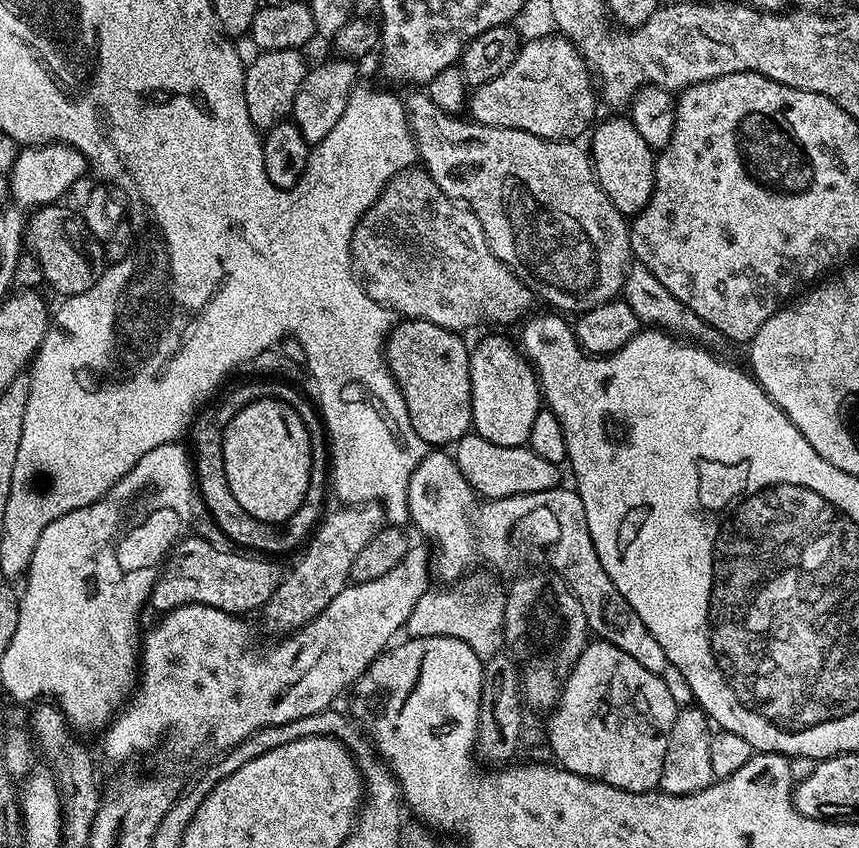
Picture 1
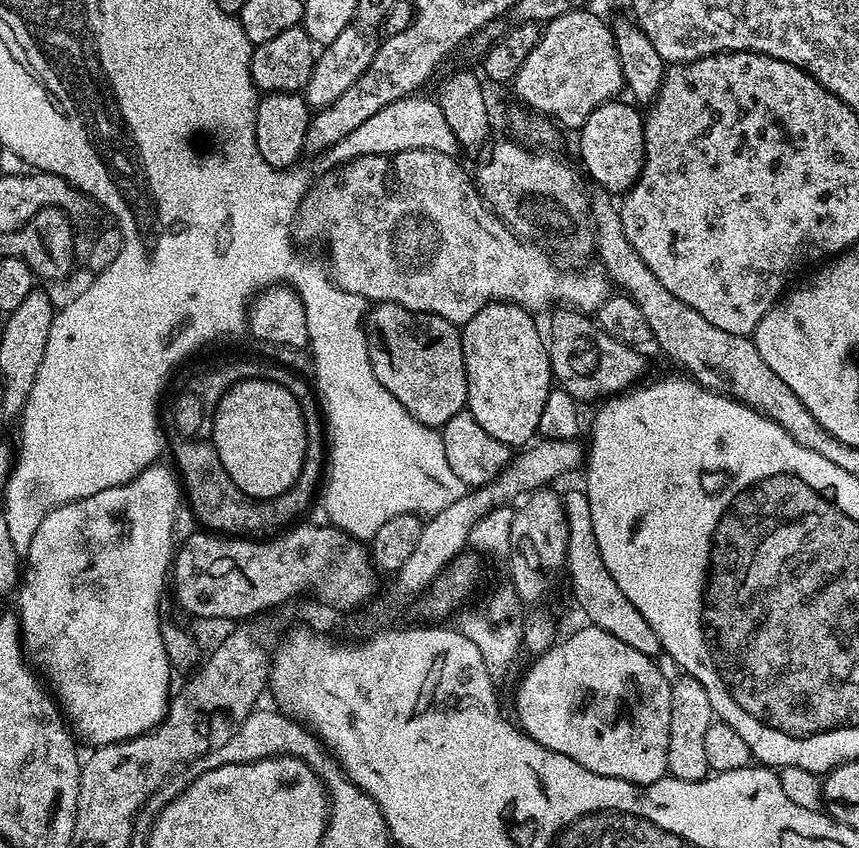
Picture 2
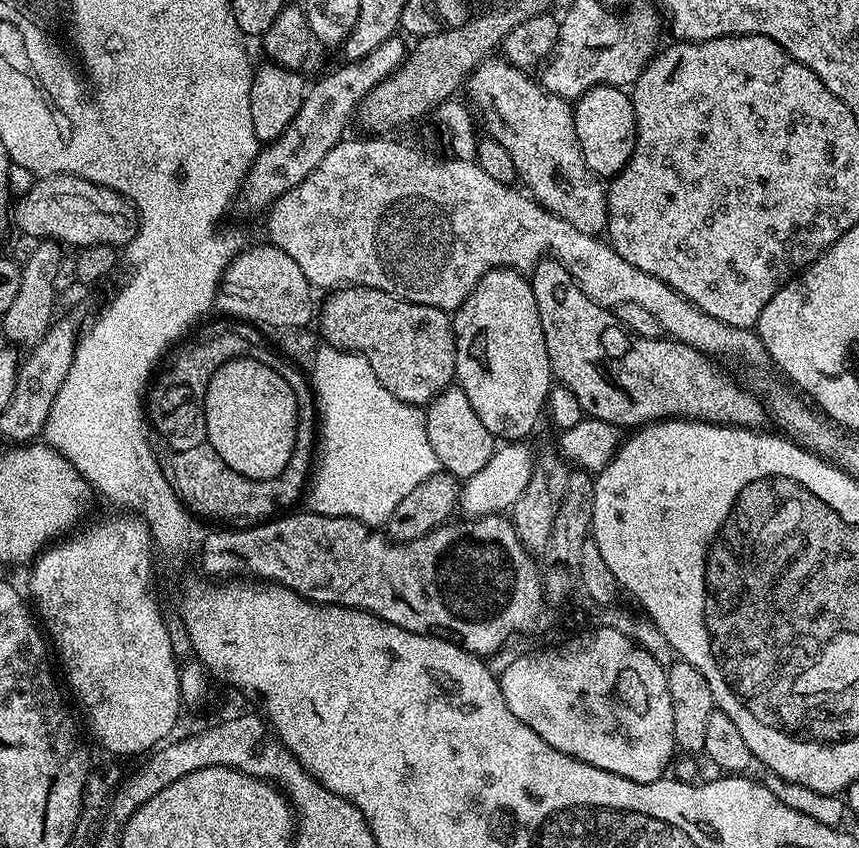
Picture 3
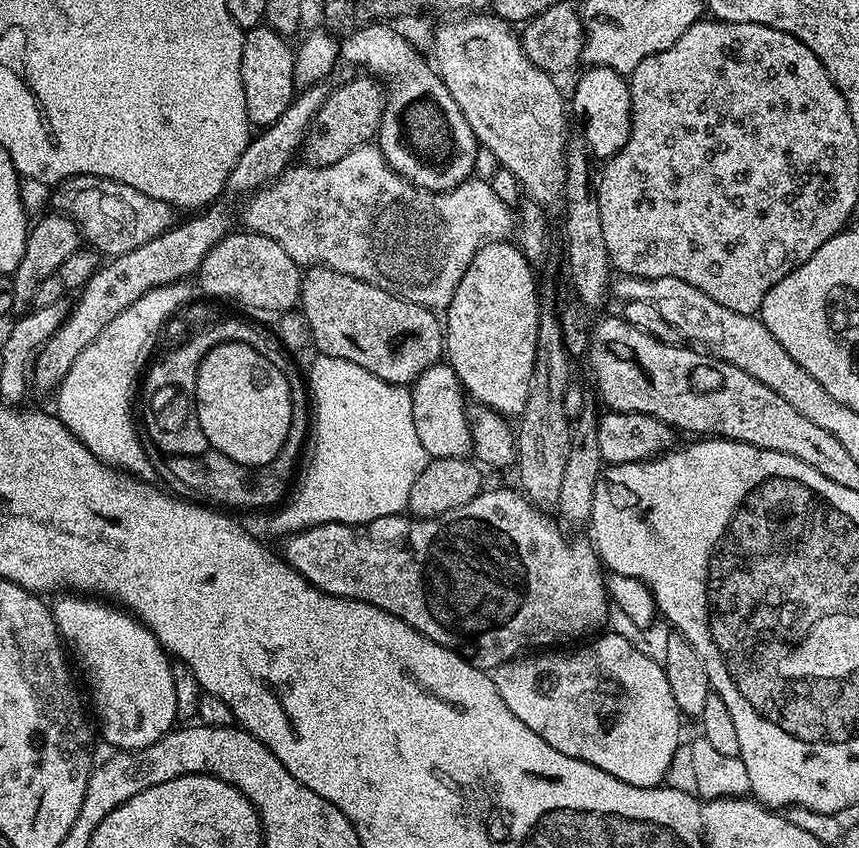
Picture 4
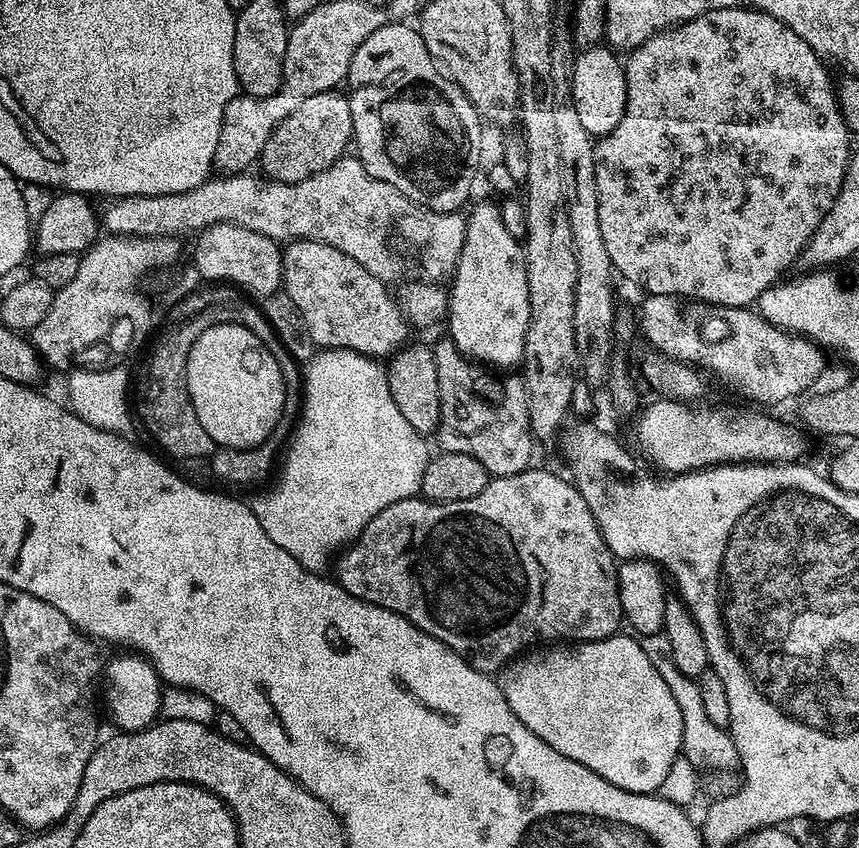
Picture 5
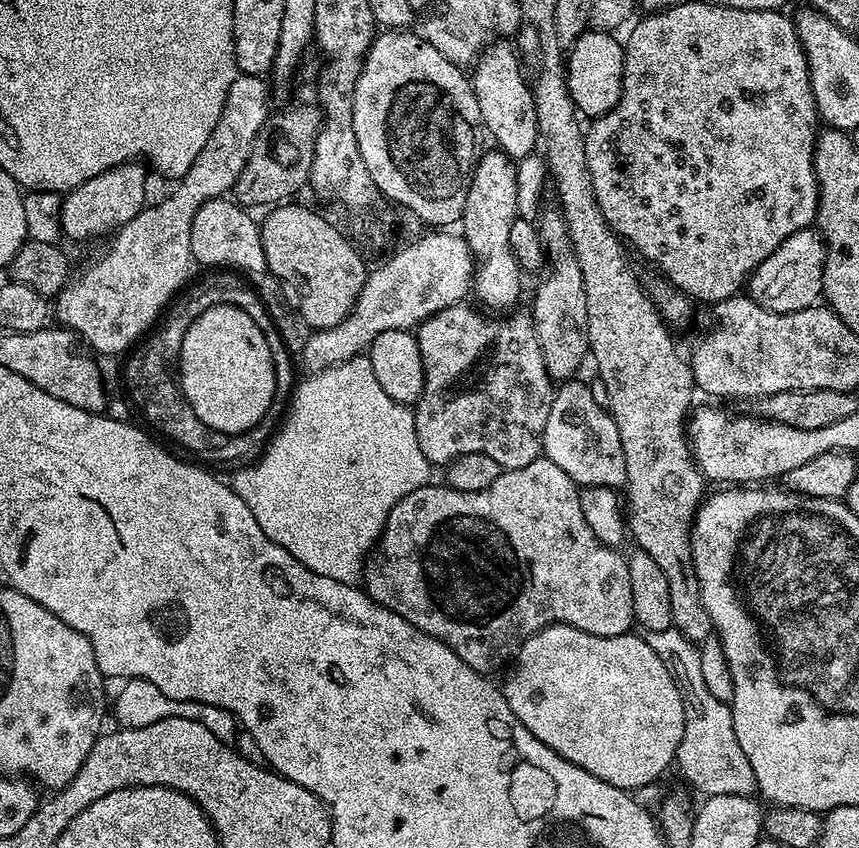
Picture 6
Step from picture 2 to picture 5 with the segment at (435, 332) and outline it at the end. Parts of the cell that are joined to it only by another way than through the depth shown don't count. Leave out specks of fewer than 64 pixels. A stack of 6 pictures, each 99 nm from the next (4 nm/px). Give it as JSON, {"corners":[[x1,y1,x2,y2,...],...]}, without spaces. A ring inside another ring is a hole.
{"corners":[[294,240,285,243,282,251,282,290,290,296,294,306,301,312,316,346,321,349,344,348,365,358,371,356,391,358,409,343,410,325,404,309,400,307,397,297,393,293,392,296,388,293,389,285,385,281,374,278,374,274,370,274,366,266,358,266,358,262,342,254,342,250,317,240]]}

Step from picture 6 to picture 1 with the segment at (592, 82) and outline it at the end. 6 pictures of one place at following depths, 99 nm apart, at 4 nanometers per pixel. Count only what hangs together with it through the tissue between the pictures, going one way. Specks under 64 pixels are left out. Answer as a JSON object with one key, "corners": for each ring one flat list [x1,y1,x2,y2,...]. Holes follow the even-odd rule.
{"corners":[[612,114,609,120,602,120,590,132,592,169,596,171,596,180,602,190,606,190,606,198,614,202,622,215,631,218,644,209,646,202,650,202,650,194,654,190,656,156,653,148,642,138,627,115]]}

